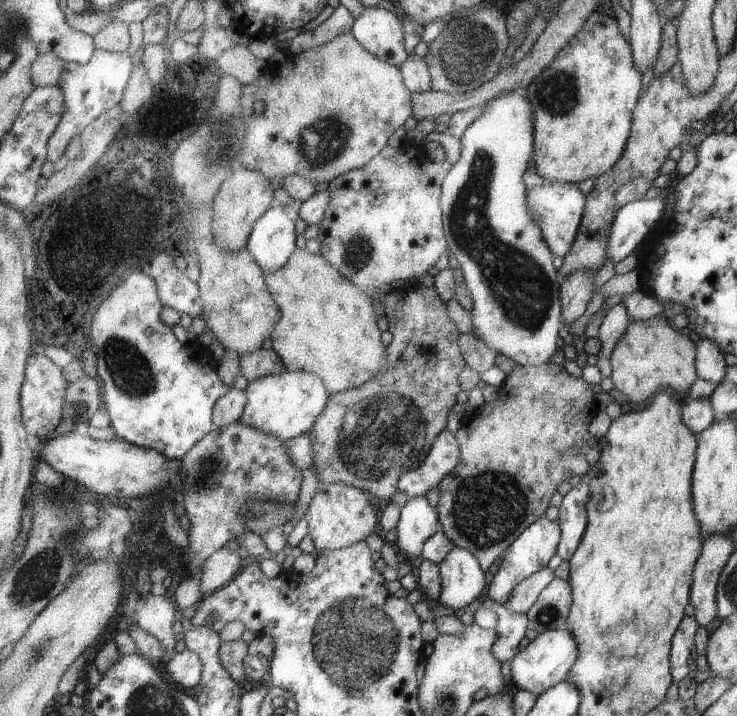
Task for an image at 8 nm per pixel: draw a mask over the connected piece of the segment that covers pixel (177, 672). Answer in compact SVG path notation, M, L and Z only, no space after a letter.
M185 648L183 651L175 653L162 669L169 678L188 692L201 682L203 664L204 662L201 662L201 656L197 652Z

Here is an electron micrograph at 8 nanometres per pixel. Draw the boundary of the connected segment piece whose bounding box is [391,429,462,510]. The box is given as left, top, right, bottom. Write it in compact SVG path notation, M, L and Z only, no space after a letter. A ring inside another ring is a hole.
M445 429L437 438L429 456L417 470L404 471L398 491L391 501L403 510L413 498L425 498L432 488L438 486L460 465L462 457L457 435Z

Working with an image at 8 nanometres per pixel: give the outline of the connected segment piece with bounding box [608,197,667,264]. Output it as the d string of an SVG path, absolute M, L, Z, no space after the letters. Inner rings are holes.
M664 197L641 199L619 210L612 224L608 244L609 260L616 264L631 254L637 254L653 227L663 220L665 210L667 202Z

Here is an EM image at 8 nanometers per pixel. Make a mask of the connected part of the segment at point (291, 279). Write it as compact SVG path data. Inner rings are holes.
M299 248L293 253L291 260L289 260L288 265L284 269L277 270L273 274L267 274L265 280L282 314L281 320L274 326L273 334L270 336L272 348L281 356L281 360L283 360L287 369L290 371L305 370L305 372L320 375L324 379L325 386L328 387L329 392L335 394L345 392L346 390L353 390L359 388L359 386L365 386L367 382L371 382L373 378L377 378L377 374L381 374L387 368L388 348L383 346L383 342L381 342L381 328L377 326L379 316L375 314L374 297L369 297L365 293L365 290L353 284L344 274L341 274L341 271L336 266L333 266L333 263L329 262L328 258L325 258L319 252L313 253L307 249Z

